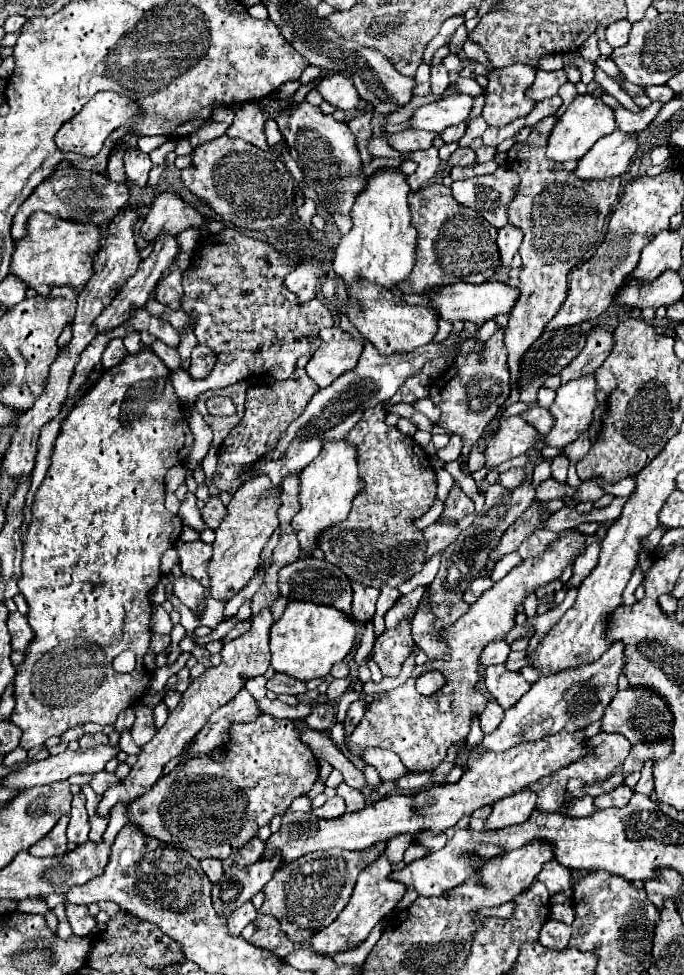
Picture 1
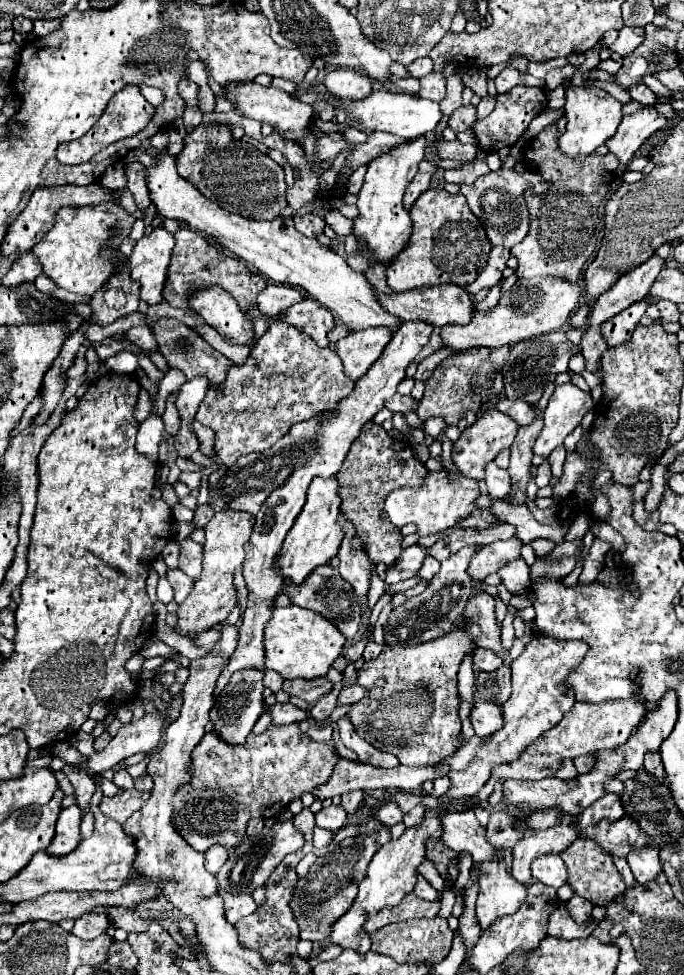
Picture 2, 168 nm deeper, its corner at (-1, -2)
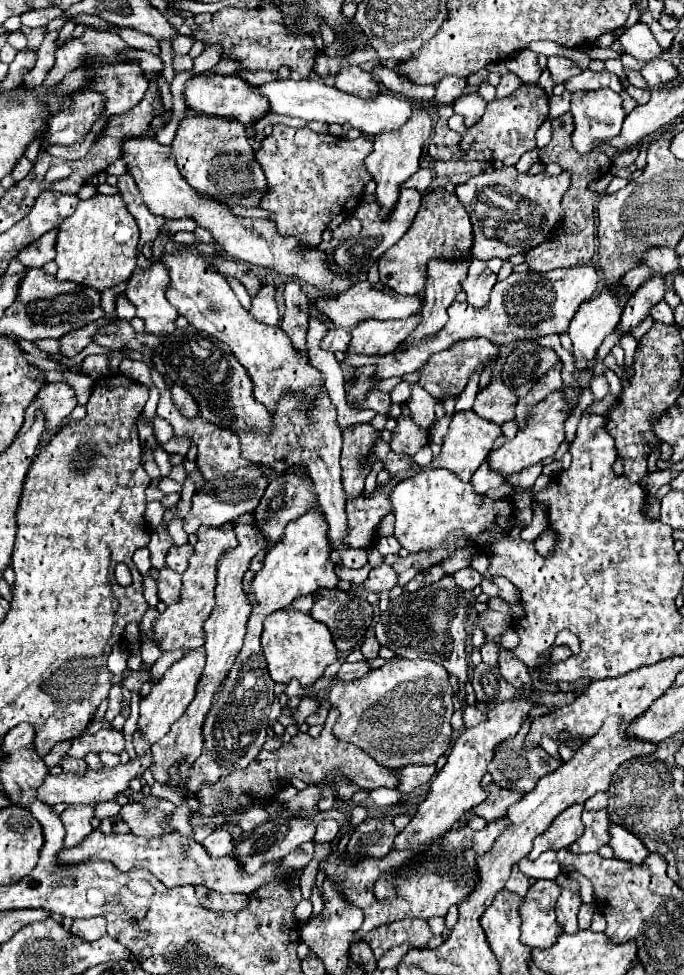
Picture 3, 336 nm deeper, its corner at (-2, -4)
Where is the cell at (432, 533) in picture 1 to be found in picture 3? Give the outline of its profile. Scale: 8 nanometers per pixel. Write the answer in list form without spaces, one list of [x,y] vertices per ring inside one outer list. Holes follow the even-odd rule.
[[[381,565],[381,567],[375,567],[371,573],[369,573],[369,577],[367,577],[367,581],[363,583],[363,587],[367,589],[367,591],[375,591],[375,593],[381,593],[381,591],[385,591],[385,589],[393,589],[395,585],[397,585],[397,573],[389,567],[389,565]]]

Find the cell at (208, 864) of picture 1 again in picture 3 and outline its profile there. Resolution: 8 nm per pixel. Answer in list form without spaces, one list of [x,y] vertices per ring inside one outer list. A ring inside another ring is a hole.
[[[217,829],[203,841],[203,845],[211,853],[211,857],[223,857],[223,853],[233,849],[233,837],[225,829]]]

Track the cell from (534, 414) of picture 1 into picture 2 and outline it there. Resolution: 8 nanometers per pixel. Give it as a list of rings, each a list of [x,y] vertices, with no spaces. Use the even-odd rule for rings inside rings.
[[[500,399],[496,403],[496,409],[506,413],[508,417],[512,417],[518,425],[530,425],[536,419],[536,411],[530,403],[524,401],[512,401],[512,399]]]

